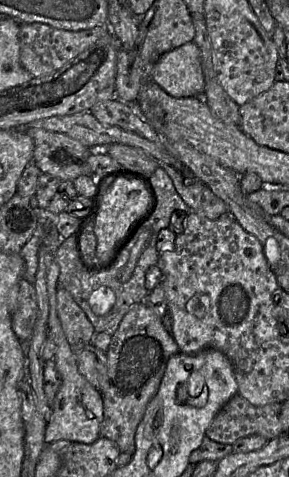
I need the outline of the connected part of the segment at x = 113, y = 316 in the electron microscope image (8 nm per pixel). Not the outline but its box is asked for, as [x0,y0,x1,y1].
[56,166,190,336]

